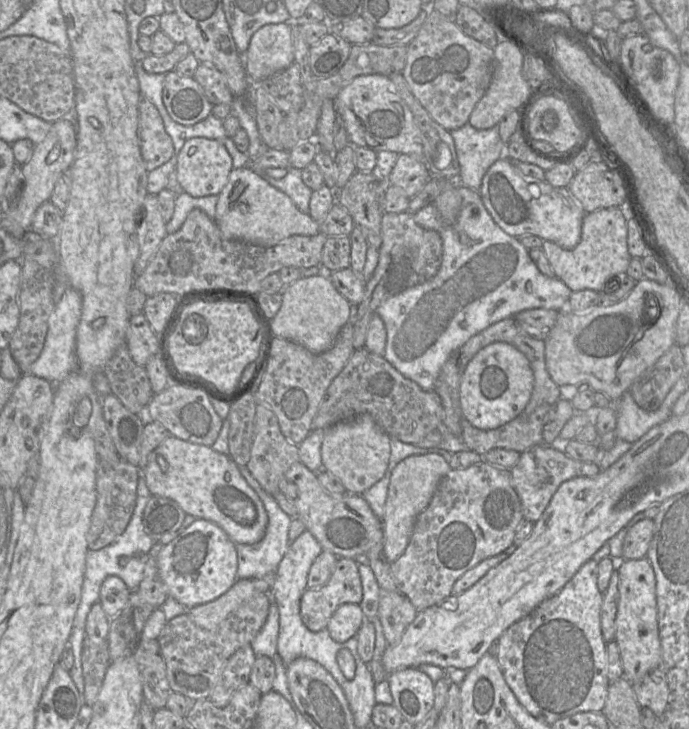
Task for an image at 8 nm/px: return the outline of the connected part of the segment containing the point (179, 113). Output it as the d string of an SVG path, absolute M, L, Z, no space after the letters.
M174 70L165 74L162 100L169 116L182 125L194 125L212 113L213 104L201 85Z

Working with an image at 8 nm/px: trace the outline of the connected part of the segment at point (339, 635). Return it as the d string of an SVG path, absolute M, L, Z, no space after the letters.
M345 603L335 610L326 629L334 641L344 643L357 635L363 622L364 615L360 605Z

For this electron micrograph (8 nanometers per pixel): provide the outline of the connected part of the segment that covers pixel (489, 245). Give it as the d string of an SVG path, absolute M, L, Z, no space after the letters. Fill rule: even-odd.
M466 123L451 132L460 172L456 183L462 198L460 212L452 225L442 223L433 203L419 209L414 215L416 224L439 233L442 239L442 262L436 275L383 302L376 310L385 325L387 340L383 357L405 378L418 384L424 391L434 390L435 381L448 360L474 335L501 320L535 308L570 311L567 302L572 290L557 277L542 274L531 260L526 247L518 238L503 231L485 208L479 194L483 176L501 157L508 157L506 144L501 140L498 124L479 130Z

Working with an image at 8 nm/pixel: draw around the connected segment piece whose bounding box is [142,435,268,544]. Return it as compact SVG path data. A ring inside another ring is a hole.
M169 435L149 454L142 472L153 496L171 499L186 514L217 524L235 544L255 544L263 538L267 512L229 455Z

